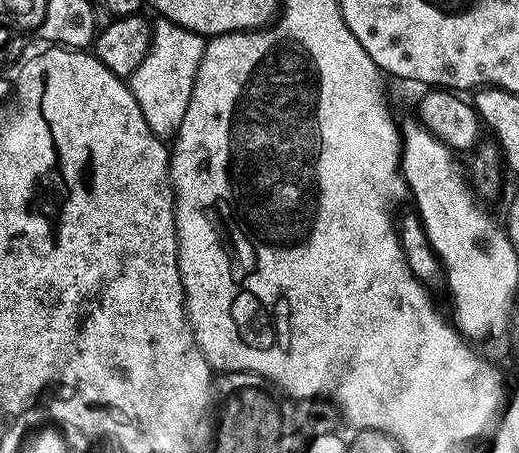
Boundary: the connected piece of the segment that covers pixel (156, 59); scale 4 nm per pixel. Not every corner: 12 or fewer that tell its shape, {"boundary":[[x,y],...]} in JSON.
{"boundary":[[158,17],[131,89],[147,116],[189,103],[206,39]]}

